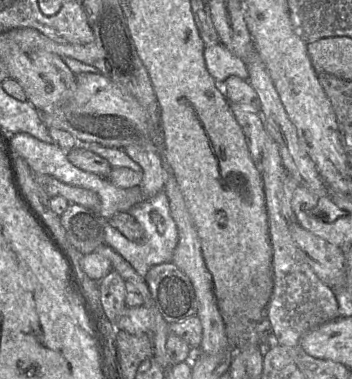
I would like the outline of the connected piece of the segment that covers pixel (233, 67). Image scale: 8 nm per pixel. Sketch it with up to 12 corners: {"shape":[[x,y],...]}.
{"shape":[[222,43],[205,46],[210,76],[221,87],[230,76],[248,80],[245,62]]}

